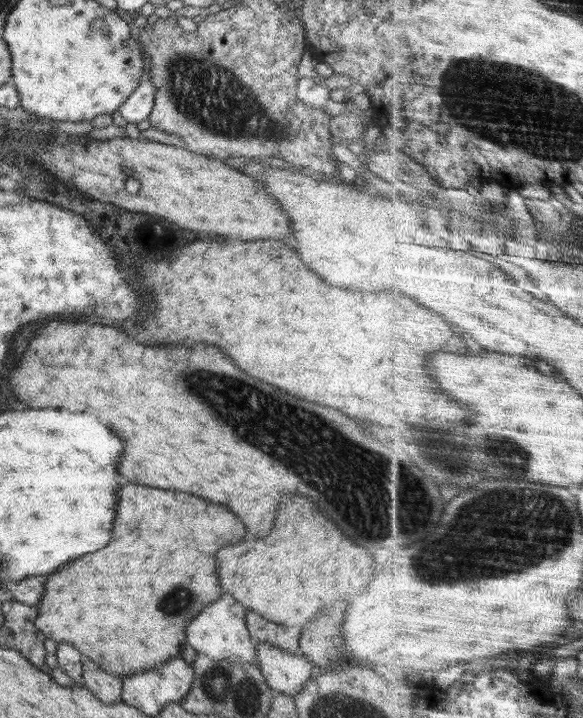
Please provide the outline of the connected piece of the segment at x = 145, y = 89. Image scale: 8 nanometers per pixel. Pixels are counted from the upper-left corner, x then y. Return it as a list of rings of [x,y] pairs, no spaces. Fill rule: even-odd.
[[[150,78],[142,82],[128,95],[123,105],[118,109],[120,116],[128,123],[138,124],[146,120],[152,112],[155,103],[156,87]]]

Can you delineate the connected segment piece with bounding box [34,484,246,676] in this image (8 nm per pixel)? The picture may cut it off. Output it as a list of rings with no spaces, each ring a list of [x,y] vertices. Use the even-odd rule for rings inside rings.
[[[126,484],[118,490],[116,520],[114,520],[114,528],[112,528],[108,546],[102,548],[102,550],[96,550],[88,556],[80,556],[74,562],[64,564],[62,568],[58,568],[56,572],[52,572],[48,578],[45,578],[44,588],[46,590],[36,606],[38,614],[34,624],[46,638],[52,638],[56,643],[66,642],[71,644],[84,657],[89,658],[100,668],[113,675],[125,676],[138,671],[152,670],[157,664],[169,658],[182,656],[182,644],[186,642],[184,628],[188,626],[188,620],[192,620],[192,616],[196,616],[200,612],[200,608],[208,606],[210,602],[215,601],[224,593],[220,588],[220,584],[218,584],[218,576],[216,576],[216,552],[220,548],[224,548],[224,544],[232,544],[236,540],[242,540],[244,536],[246,536],[244,524],[238,520],[236,514],[232,514],[222,504],[212,504],[212,502],[206,502],[206,500],[202,500],[198,496],[192,496],[192,494],[186,494],[186,492],[168,492],[168,490],[140,486],[140,484]],[[148,570],[154,570],[154,574],[150,578],[148,578]]]

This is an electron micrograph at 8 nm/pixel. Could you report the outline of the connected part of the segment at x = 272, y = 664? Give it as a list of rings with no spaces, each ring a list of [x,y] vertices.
[[[256,643],[257,663],[265,678],[266,684],[281,693],[297,696],[315,672],[312,664],[305,656],[283,651],[270,643]]]

